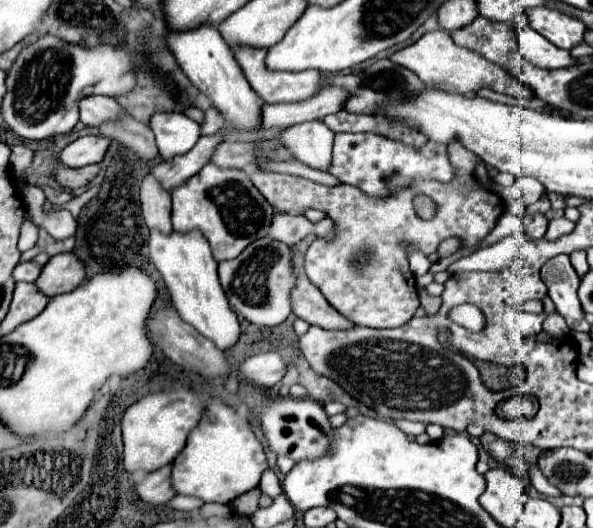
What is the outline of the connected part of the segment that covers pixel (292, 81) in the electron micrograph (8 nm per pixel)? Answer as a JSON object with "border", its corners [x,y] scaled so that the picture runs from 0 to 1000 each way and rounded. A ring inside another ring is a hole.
{"border":[[[395,91],[398,114],[411,136],[411,144],[418,148],[422,163],[428,167],[428,174],[449,193],[449,197],[469,197],[469,193],[503,193],[503,189],[516,189],[526,186],[543,155],[543,140],[536,133],[509,133],[509,136],[459,136],[449,133],[445,125],[445,106],[449,95],[428,95],[428,91]]]}

